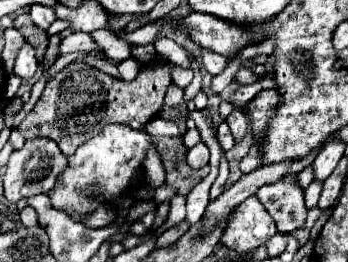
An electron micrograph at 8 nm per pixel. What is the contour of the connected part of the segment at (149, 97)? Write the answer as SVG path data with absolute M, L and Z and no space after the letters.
M72 62L62 68L54 78L46 80L46 88L36 102L34 110L22 120L20 132L30 138L52 138L60 150L70 156L94 134L102 132L106 124L120 122L134 130L144 130L146 124L160 112L170 78L170 66L142 68L134 82L116 80L84 62Z

